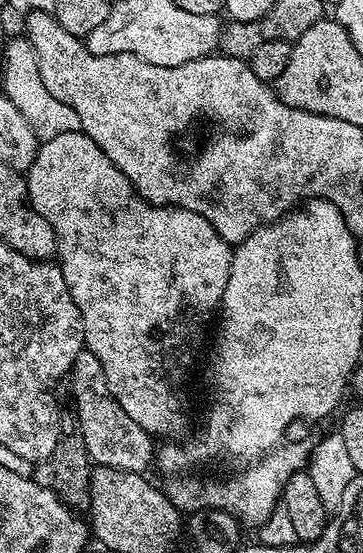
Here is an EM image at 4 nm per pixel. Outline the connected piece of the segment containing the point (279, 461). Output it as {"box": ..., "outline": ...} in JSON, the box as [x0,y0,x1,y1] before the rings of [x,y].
{"box":[166,443,310,527],"outline":[[[281,443],[275,449],[269,449],[263,457],[253,460],[241,473],[233,477],[188,477],[192,475],[176,475],[166,485],[170,503],[180,510],[181,514],[191,515],[209,509],[226,511],[239,521],[241,526],[258,527],[266,523],[266,519],[280,505],[280,496],[286,487],[286,479],[290,475],[301,472],[310,460],[309,446],[287,445]]]}

